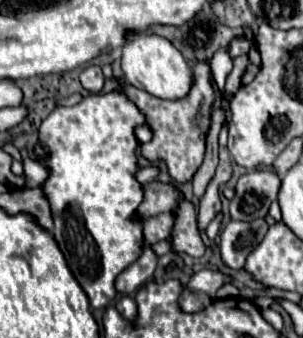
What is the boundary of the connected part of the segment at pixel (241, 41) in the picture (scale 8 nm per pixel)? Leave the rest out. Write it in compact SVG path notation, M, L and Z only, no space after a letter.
M236 35L236 37L228 43L228 55L230 55L232 59L236 59L238 55L248 53L252 47L254 47L254 39L252 39L252 37L246 37L246 35Z

